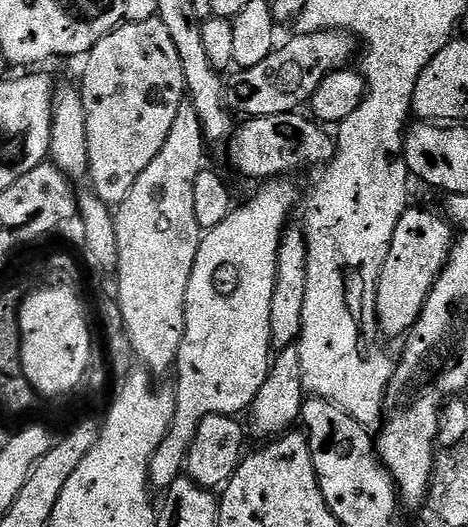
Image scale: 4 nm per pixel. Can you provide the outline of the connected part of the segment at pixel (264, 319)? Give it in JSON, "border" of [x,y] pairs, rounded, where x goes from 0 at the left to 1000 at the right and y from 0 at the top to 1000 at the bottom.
{"border":[[[568,345],[558,351],[560,357],[526,389],[502,393],[500,400],[487,406],[487,414],[479,414],[479,421],[470,421],[470,429],[447,435],[434,446],[432,463],[423,469],[419,482],[419,497],[410,505],[410,528],[402,528],[402,558],[397,560],[397,632],[389,643],[389,655],[380,666],[380,681],[376,685],[376,708],[380,706],[380,740],[376,738],[374,789],[363,803],[363,814],[357,816],[357,827],[342,846],[333,848],[333,858],[325,863],[321,880],[321,924],[329,930],[353,930],[368,922],[368,915],[376,915],[380,905],[391,901],[397,886],[397,871],[404,867],[404,854],[419,831],[421,812],[427,808],[436,793],[447,789],[494,789],[506,791],[509,782],[524,784],[541,767],[547,748],[556,748],[556,732],[564,732],[564,725],[577,708],[577,693],[581,689],[581,662],[577,658],[577,583],[581,581],[581,550],[590,543],[590,497],[594,495],[594,476],[598,474],[598,452],[603,442],[615,431],[611,416],[620,410],[620,400],[637,387],[637,357],[628,349],[611,349],[620,345]]]}

